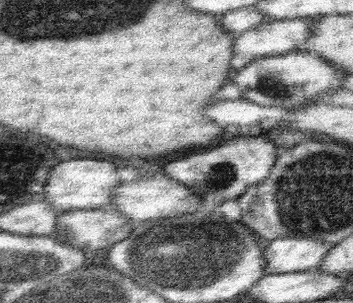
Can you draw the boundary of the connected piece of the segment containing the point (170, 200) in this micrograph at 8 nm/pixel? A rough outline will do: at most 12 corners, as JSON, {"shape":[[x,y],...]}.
{"shape":[[157,173],[122,182],[105,209],[135,223],[183,216],[202,198]]}

